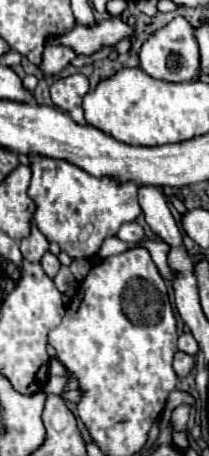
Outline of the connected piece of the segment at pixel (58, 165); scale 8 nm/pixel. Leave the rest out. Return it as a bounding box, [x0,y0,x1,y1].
[28,156,142,258]

